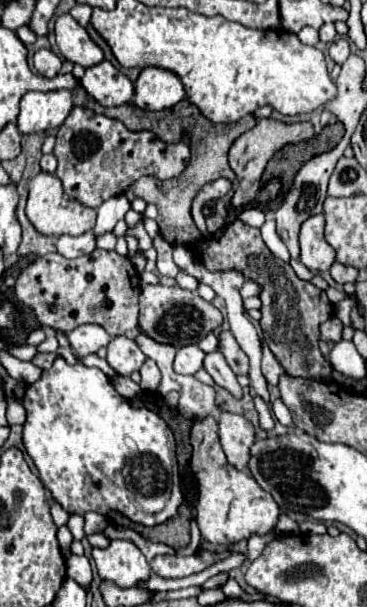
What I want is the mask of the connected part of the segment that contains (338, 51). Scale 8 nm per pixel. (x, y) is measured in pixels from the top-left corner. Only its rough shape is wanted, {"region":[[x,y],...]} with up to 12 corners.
{"region":[[338,37],[330,45],[330,57],[342,65],[350,55],[348,39]]}

